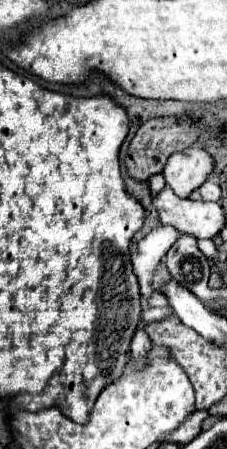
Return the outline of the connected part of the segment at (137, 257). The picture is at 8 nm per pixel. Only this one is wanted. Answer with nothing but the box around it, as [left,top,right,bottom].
[132,224,182,304]

